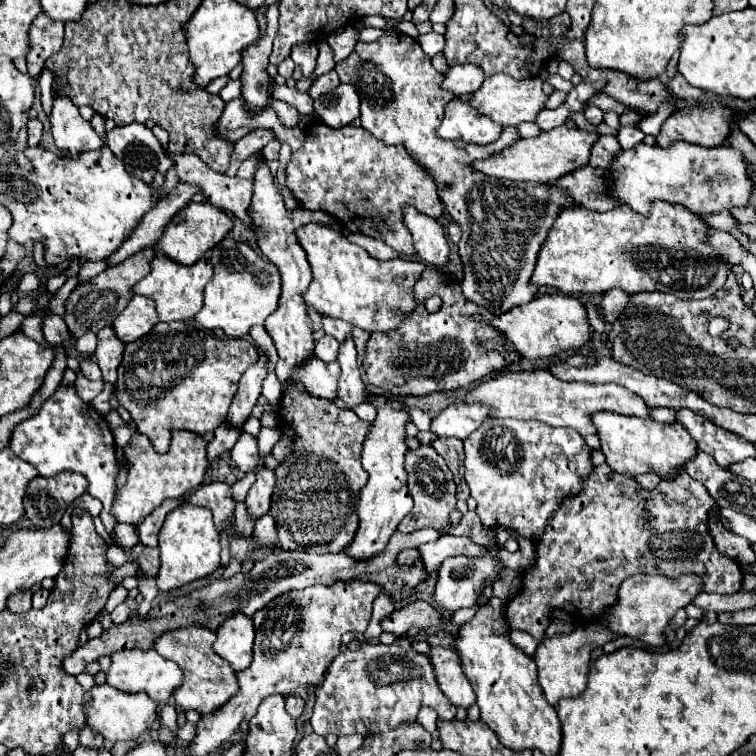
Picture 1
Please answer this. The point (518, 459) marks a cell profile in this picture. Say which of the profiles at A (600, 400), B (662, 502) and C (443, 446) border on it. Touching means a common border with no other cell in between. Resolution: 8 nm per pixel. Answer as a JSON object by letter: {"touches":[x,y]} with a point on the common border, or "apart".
{"A":{"touches":[540,422]},"B":{"touches":[562,501]},"C":{"touches":[463,469]}}

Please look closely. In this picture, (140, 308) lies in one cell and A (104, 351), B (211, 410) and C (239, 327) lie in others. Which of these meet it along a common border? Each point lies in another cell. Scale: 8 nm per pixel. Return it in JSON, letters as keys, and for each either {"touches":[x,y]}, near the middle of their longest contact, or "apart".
{"A":{"touches":[117,336]},"B":{"touches":[143,334]},"C":"apart"}

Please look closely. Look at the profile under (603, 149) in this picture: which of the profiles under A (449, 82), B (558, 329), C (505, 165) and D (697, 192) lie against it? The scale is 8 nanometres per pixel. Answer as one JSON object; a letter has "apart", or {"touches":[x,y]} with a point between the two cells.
{"A":"apart","B":"apart","C":{"touches":[591,148]},"D":{"touches":[612,159]}}

